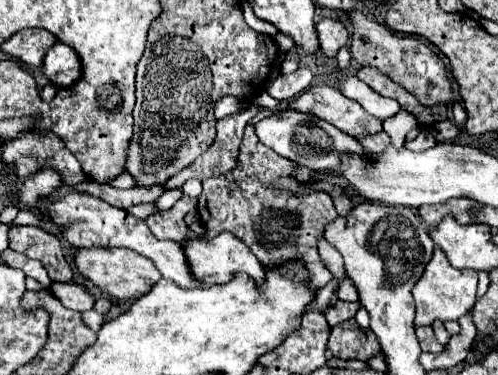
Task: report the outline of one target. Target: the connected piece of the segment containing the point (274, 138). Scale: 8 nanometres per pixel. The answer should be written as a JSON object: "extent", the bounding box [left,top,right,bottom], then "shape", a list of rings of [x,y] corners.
{"extent":[255,112,367,170],"shape":[[[283,112],[277,116],[263,118],[255,124],[259,140],[263,140],[265,146],[269,146],[273,152],[281,154],[283,158],[289,158],[309,170],[335,170],[341,166],[343,154],[357,154],[361,158],[367,156],[365,148],[359,140],[353,136],[333,128],[331,124],[325,124],[323,120],[313,120],[313,116],[301,116],[301,112]]]}

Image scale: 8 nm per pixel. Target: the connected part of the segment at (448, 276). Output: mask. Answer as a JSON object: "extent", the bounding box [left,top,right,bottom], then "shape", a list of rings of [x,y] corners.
{"extent":[413,248,477,326],"shape":[[[435,248],[431,262],[425,266],[423,276],[413,286],[413,298],[417,306],[417,318],[415,326],[431,326],[435,318],[447,322],[447,320],[459,320],[465,316],[475,300],[477,300],[477,272],[475,270],[457,270],[449,264],[445,252],[441,248]]]}

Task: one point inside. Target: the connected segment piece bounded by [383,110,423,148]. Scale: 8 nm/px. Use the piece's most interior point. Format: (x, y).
(397, 127)

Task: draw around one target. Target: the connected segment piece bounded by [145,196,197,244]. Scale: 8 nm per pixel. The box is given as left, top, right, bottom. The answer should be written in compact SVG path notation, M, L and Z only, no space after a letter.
M183 196L183 200L179 200L171 210L155 212L145 222L157 238L167 238L167 240L175 240L175 242L183 244L187 240L187 232L189 232L183 218L187 212L191 212L195 208L195 204L197 204L197 200L193 200L191 196Z

